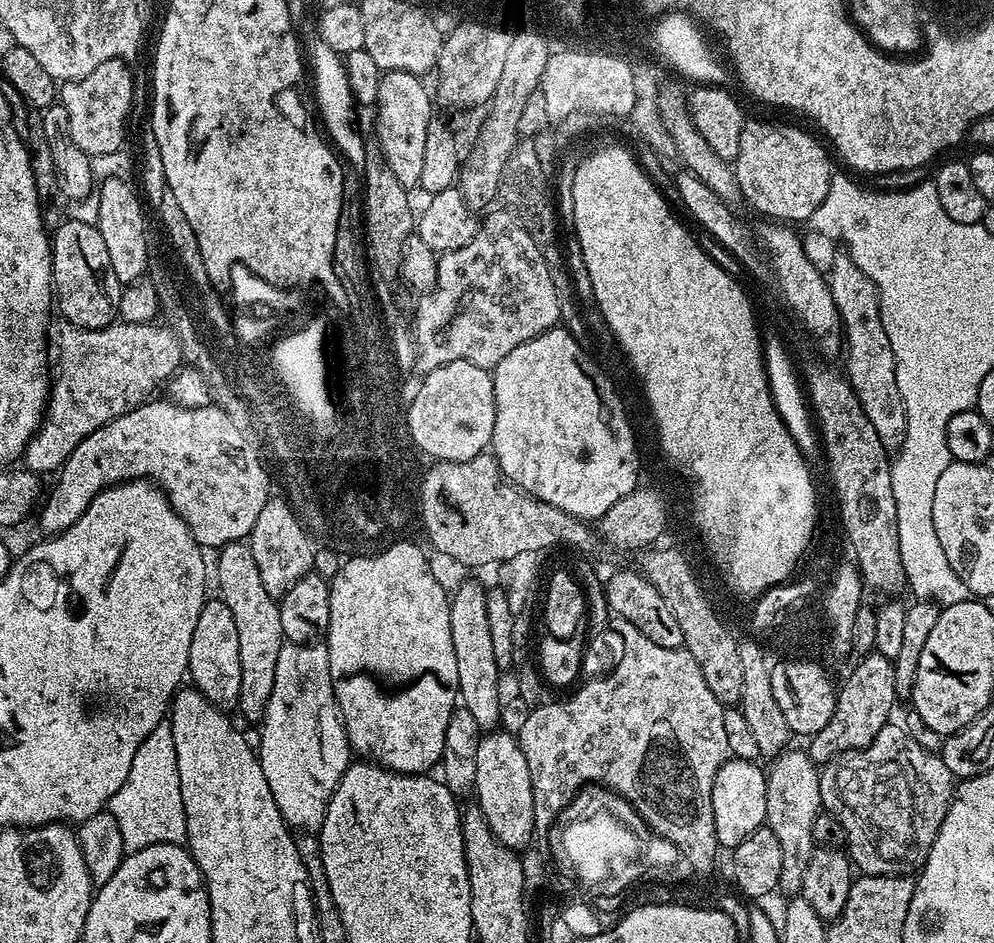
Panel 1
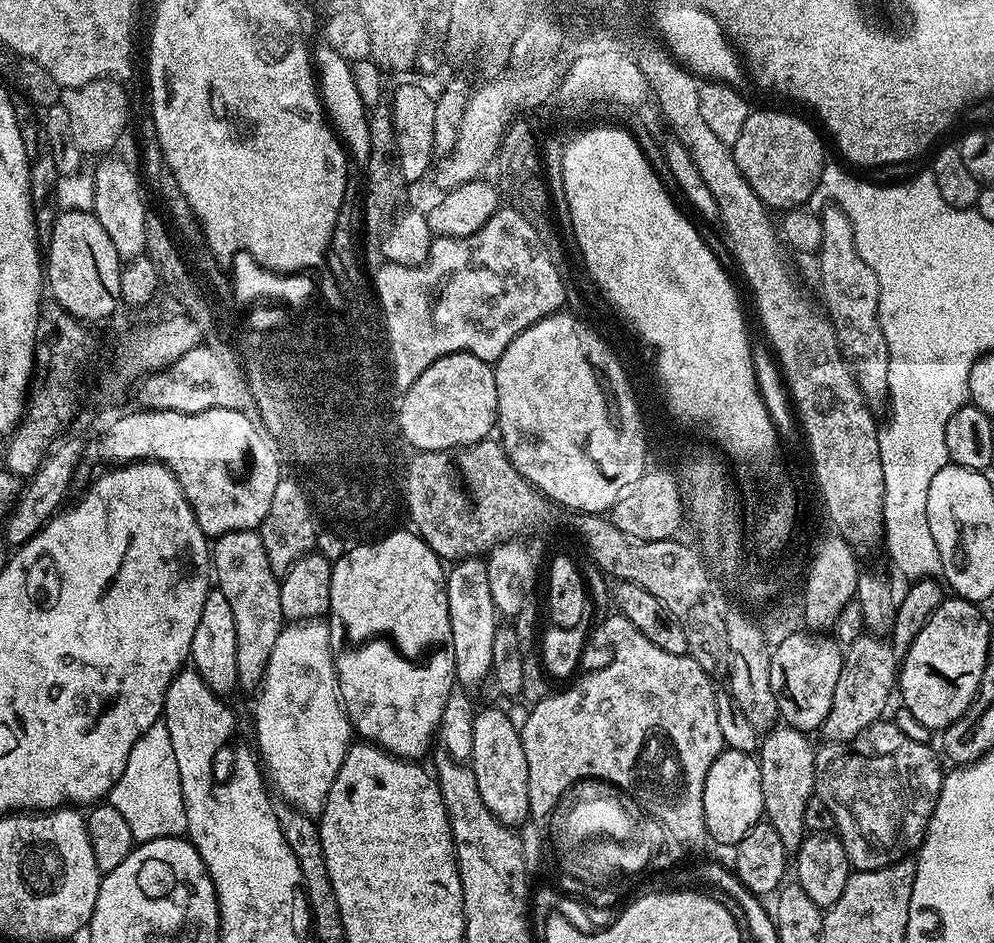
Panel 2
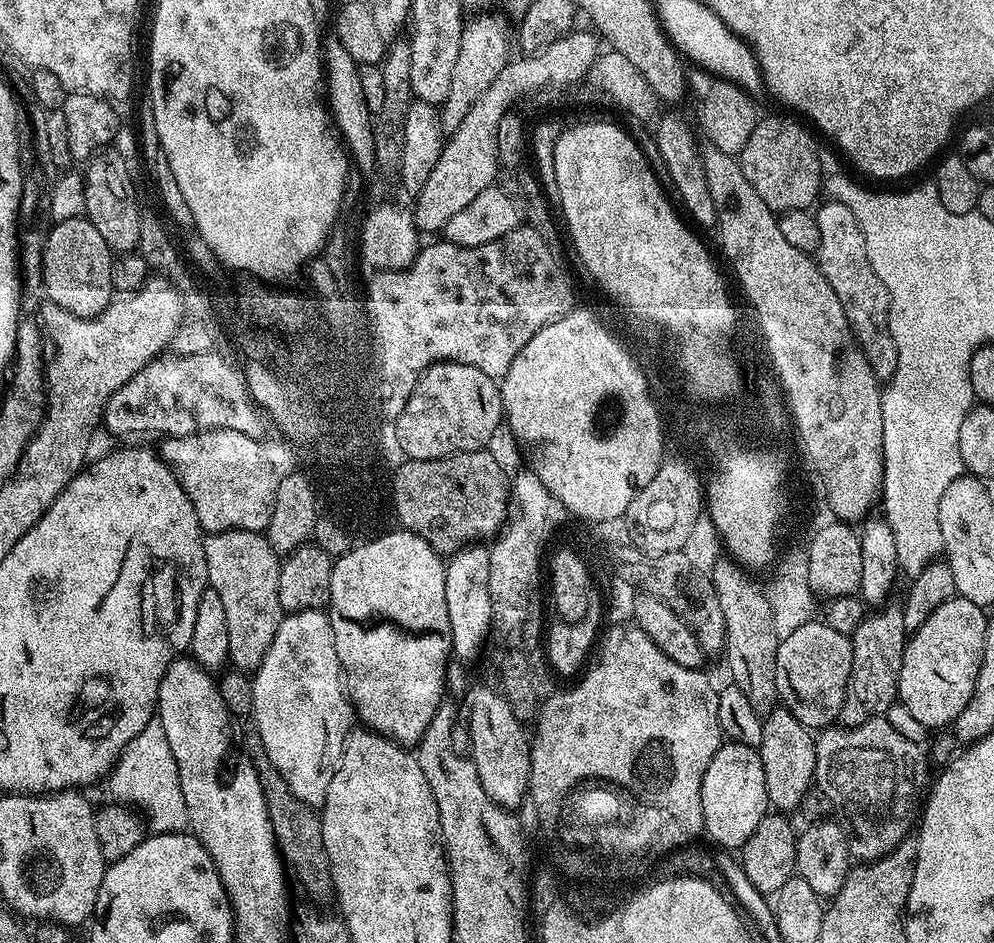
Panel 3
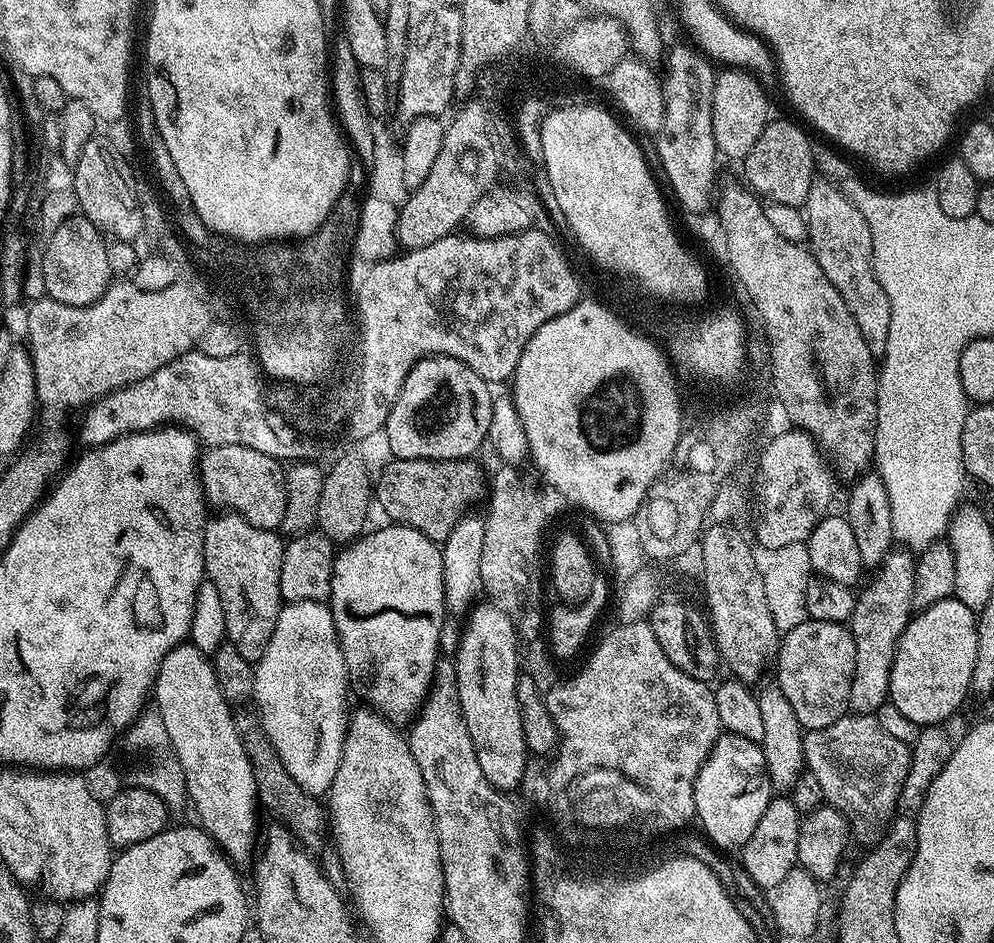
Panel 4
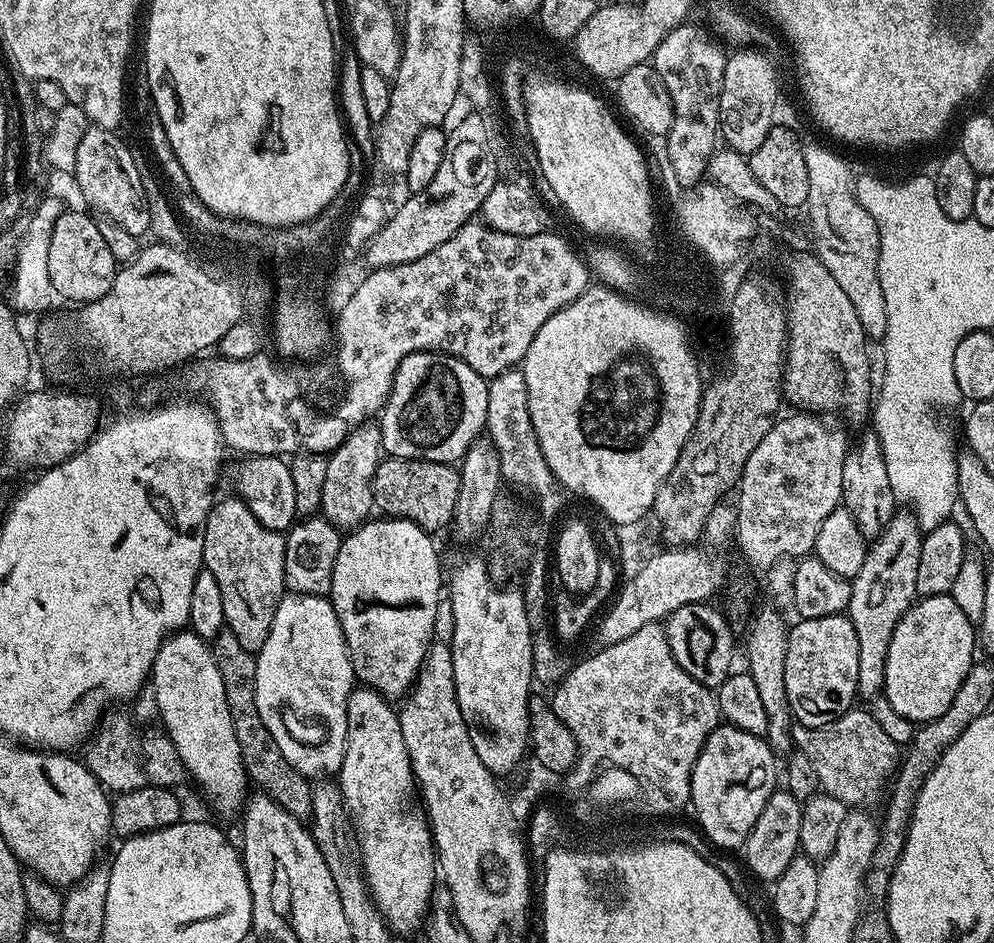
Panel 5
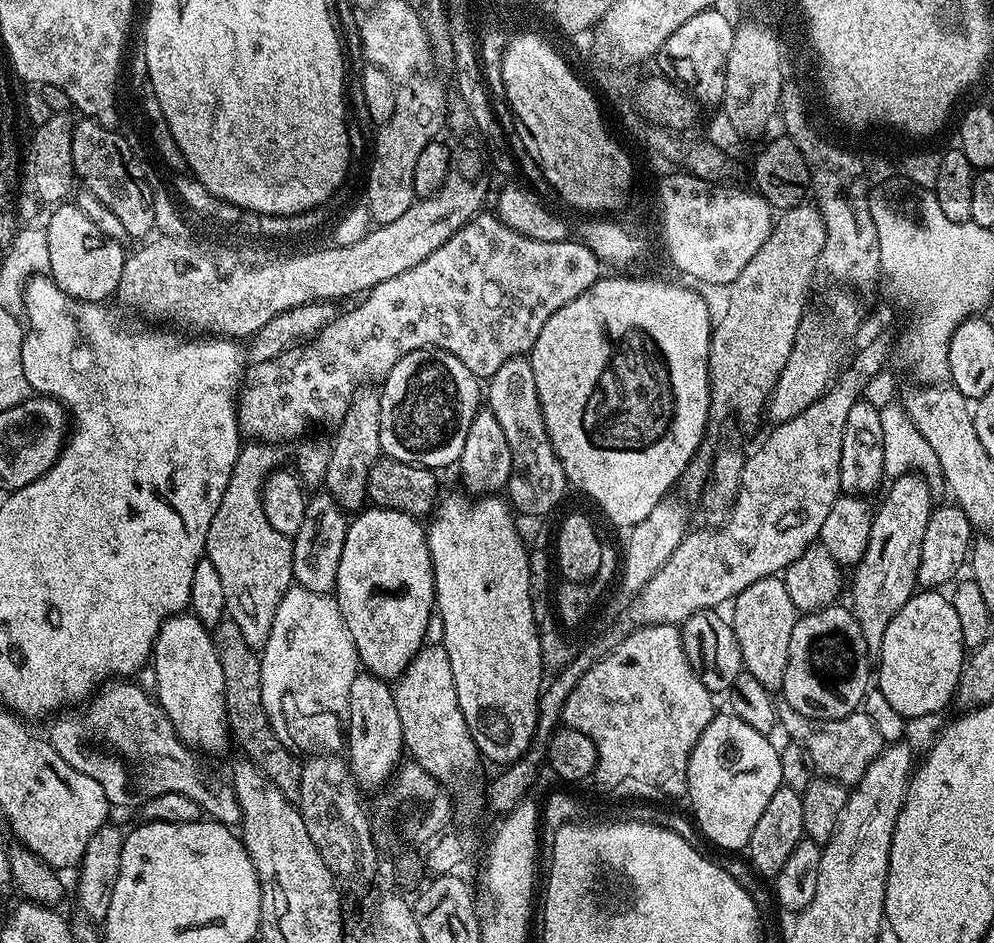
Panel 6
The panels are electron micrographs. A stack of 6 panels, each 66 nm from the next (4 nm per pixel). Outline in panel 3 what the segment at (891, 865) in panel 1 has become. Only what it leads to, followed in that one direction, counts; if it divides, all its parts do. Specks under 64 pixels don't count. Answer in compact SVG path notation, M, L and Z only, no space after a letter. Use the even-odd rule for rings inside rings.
M884 716L851 726L829 726L815 741L814 784L830 798L833 809L841 808L848 815L851 855L860 862L882 858L913 831L922 800L920 783L928 776L929 753L890 726Z

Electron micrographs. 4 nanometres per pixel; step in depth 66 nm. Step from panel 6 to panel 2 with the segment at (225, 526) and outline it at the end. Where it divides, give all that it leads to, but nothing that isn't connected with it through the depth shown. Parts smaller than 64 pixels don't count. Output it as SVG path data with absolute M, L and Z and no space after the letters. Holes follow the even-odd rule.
M259 531L227 532L224 536L215 537L210 548L210 564L214 569L214 580L218 590L226 594L226 602L230 602L230 614L234 614L234 630L238 640L238 681L241 685L249 684L252 690L259 689L264 683L264 671L270 662L270 650L274 650L274 642L278 642L278 634L284 629L285 619L280 601L280 580L278 574L271 569Z

